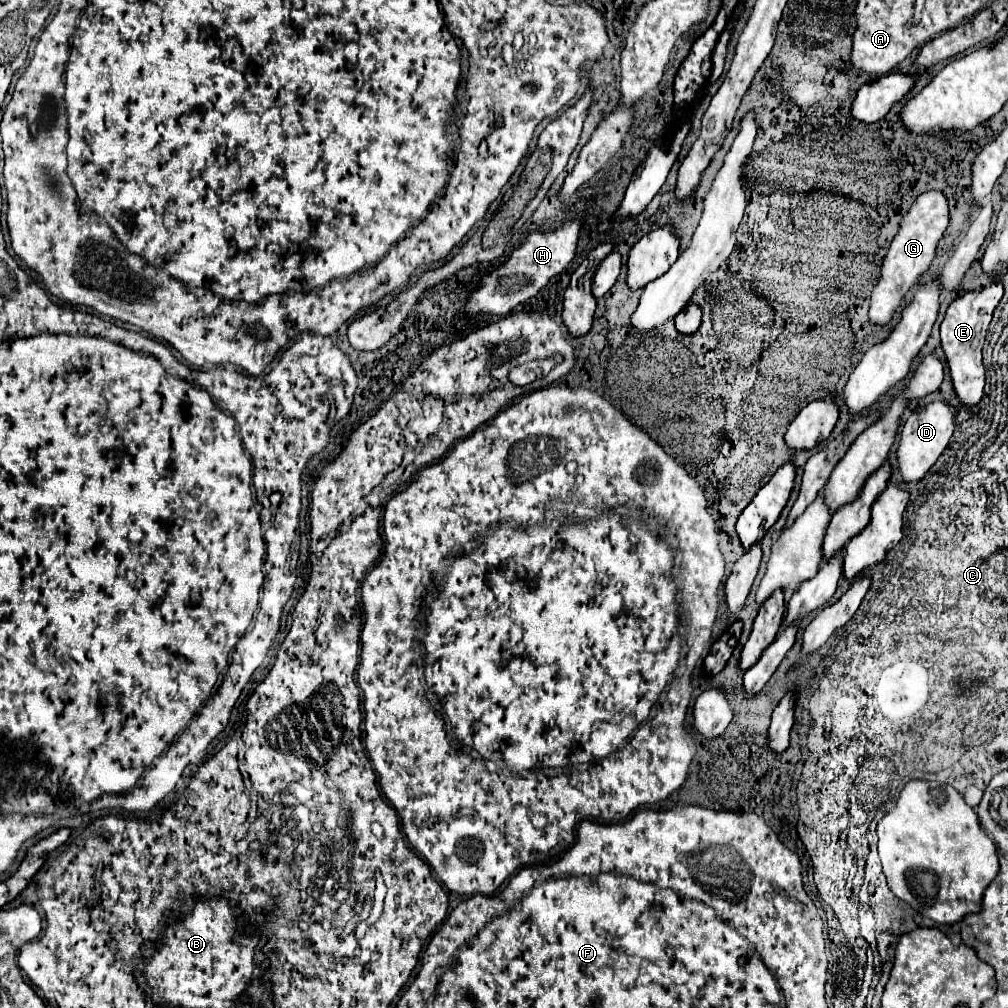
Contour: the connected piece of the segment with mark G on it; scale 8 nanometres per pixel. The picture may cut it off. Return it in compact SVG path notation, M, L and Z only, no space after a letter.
M930 190L920 194L912 208L904 214L896 236L890 242L890 248L884 256L880 278L872 290L872 304L870 304L870 320L876 324L886 324L894 310L902 304L906 292L920 282L922 274L928 270L930 262L936 256L936 244L942 238L948 226L948 200L940 190Z

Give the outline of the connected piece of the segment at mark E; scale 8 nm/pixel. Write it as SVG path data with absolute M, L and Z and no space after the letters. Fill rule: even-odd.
M994 280L984 288L966 292L958 296L946 310L944 322L940 326L942 350L952 374L954 390L964 404L978 404L984 396L984 366L982 366L982 346L986 338L988 324L992 320L992 312L1002 298L1002 282Z

